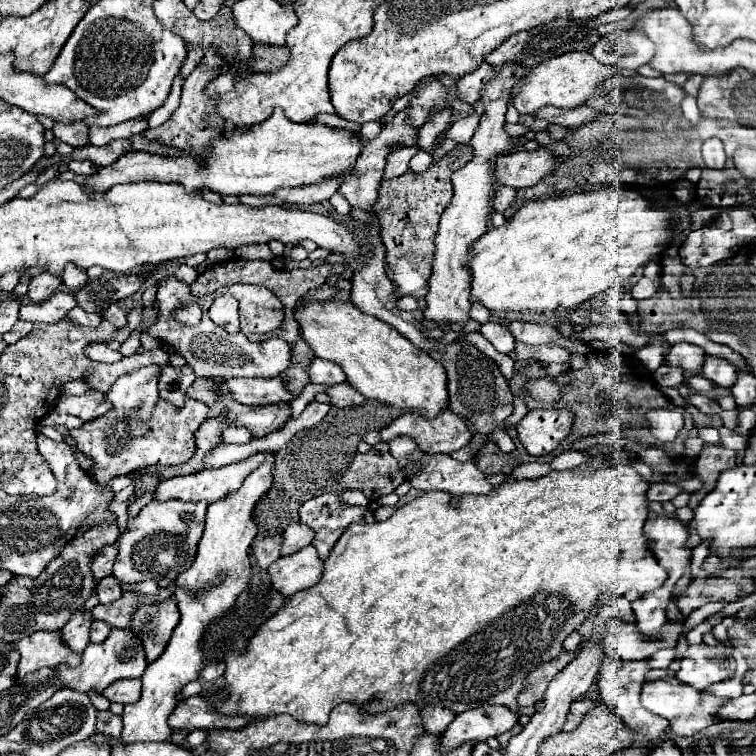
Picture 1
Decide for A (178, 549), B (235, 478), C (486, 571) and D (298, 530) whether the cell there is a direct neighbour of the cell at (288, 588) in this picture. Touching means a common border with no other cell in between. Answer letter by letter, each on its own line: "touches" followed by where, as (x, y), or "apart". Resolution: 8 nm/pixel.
A: apart
B: apart
C: touches (312, 585)
D: touches (296, 551)

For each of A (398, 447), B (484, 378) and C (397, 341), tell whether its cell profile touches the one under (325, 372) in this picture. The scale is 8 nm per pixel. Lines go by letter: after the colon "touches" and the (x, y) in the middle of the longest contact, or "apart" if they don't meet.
A: apart
B: apart
C: touches (335, 363)

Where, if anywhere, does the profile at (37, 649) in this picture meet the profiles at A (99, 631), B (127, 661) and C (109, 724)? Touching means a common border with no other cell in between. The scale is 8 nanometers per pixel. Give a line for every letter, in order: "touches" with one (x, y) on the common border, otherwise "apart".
A: apart
B: touches (70, 666)
C: apart

